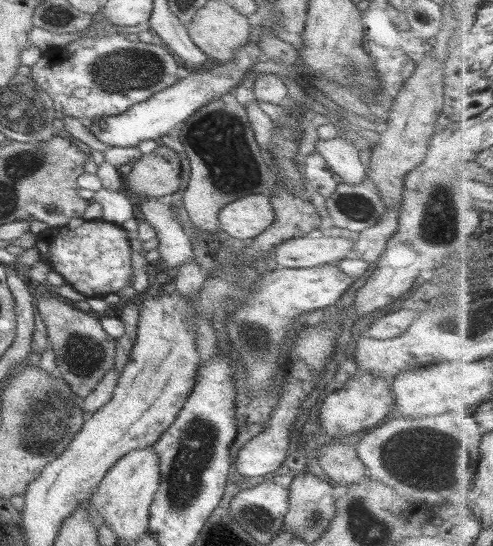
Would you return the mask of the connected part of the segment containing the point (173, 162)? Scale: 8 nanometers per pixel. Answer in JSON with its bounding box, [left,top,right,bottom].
[123,145,180,198]

